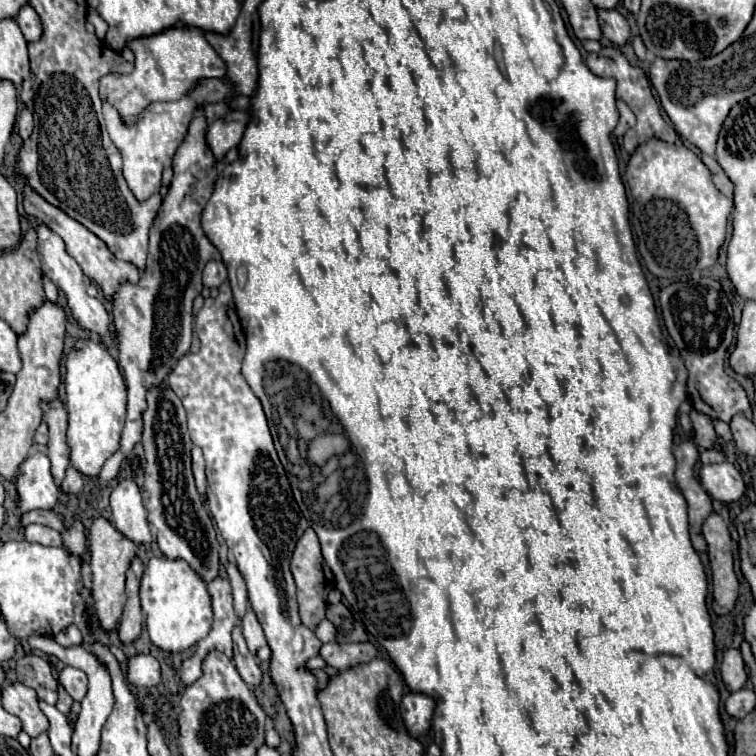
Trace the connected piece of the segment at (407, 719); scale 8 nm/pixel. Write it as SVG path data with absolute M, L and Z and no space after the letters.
M406 693L402 697L402 719L412 737L420 737L432 725L436 701L424 693Z

